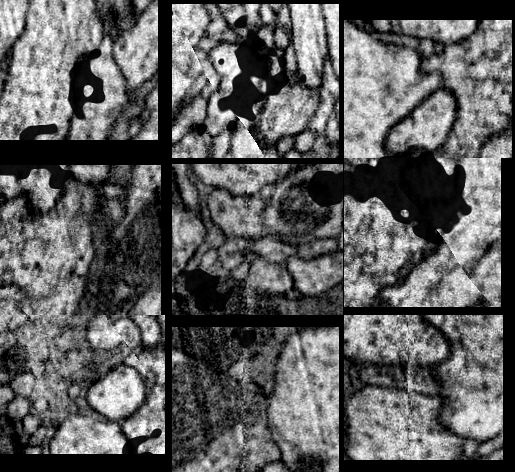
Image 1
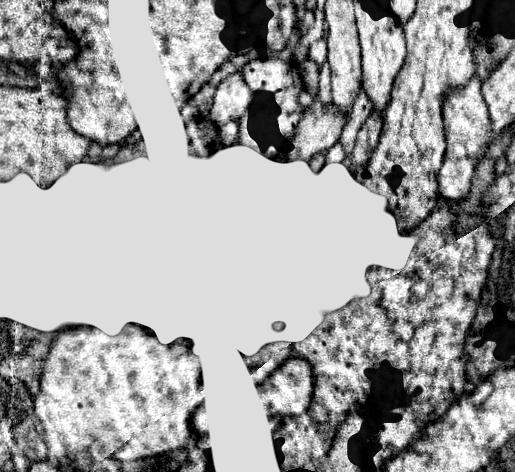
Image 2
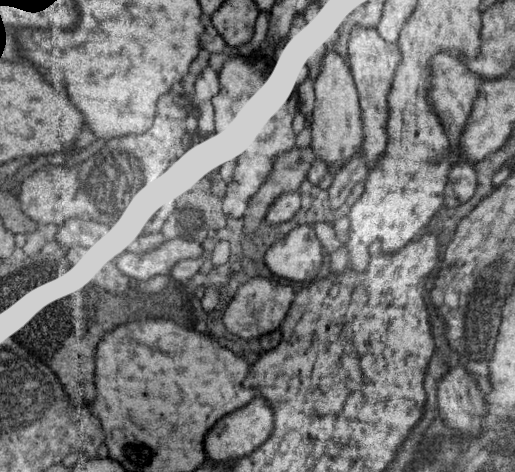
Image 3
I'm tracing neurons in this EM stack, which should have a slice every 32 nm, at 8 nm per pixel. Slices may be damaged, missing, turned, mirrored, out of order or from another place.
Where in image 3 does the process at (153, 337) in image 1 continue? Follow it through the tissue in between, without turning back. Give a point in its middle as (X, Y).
(339, 261)

